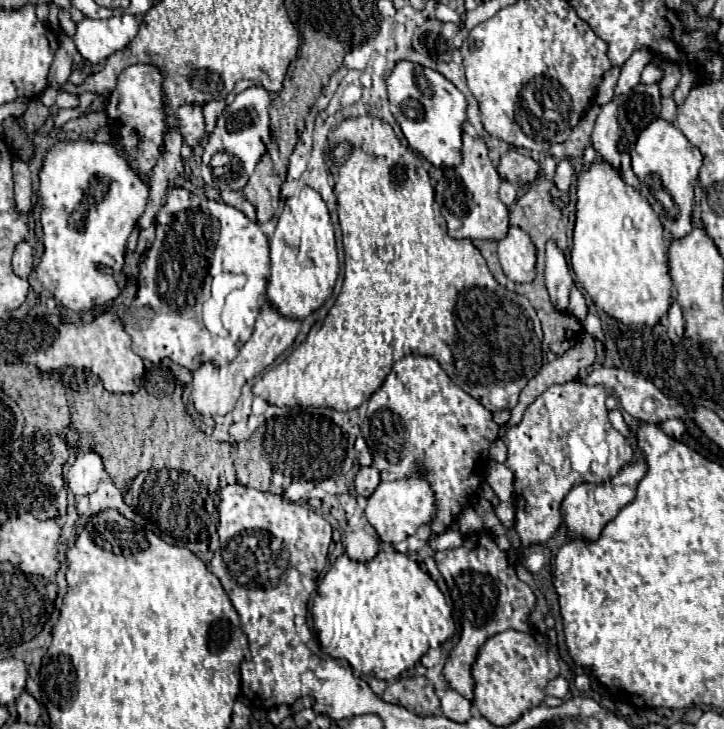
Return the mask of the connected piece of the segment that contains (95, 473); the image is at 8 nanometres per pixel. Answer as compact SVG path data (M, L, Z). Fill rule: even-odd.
M93 450L79 452L73 466L67 472L67 484L69 490L77 496L91 494L97 490L99 482L105 478L101 456Z

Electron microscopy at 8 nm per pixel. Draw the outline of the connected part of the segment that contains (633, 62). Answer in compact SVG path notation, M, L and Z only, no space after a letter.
M639 50L639 52L635 52L635 54L623 64L619 82L617 82L617 86L615 86L615 94L617 94L617 96L627 94L633 86L639 84L641 72L643 72L643 68L649 64L651 58L653 58L651 52L647 52L647 50Z

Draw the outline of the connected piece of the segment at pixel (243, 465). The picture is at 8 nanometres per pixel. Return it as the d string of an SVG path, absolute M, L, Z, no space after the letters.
M263 425L257 430L248 440L232 445L231 458L239 484L270 492L274 470L262 446L266 426Z

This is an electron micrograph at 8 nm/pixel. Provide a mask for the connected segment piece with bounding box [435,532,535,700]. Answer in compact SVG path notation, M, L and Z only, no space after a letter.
M489 532L469 534L463 538L459 548L435 552L435 562L443 574L453 606L459 612L461 636L457 646L451 650L445 664L445 678L453 690L473 700L473 678L469 666L475 662L479 648L487 638L505 630L529 630L529 614L535 608L535 596L531 588L521 582L515 574L515 566L509 562L507 552L499 550Z

